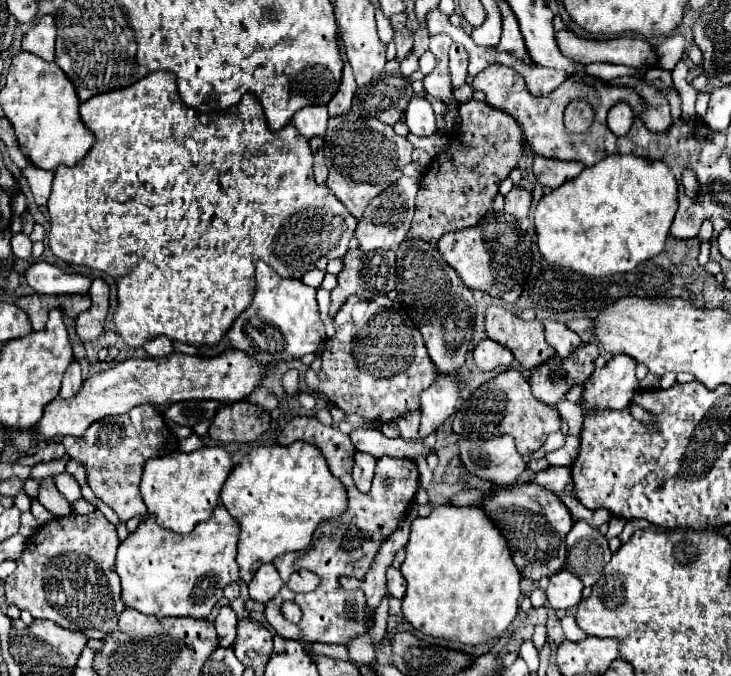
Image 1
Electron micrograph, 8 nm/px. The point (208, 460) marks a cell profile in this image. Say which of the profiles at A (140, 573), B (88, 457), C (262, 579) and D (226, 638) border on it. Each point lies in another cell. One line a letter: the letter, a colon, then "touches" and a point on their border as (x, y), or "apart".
A: touches (179, 533)
B: touches (142, 474)
C: apart
D: apart

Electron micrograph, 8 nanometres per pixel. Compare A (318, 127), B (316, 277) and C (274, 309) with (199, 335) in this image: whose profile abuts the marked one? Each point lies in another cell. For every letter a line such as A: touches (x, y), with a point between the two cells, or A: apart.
A: touches (299, 132)
B: touches (313, 269)
C: touches (255, 285)

